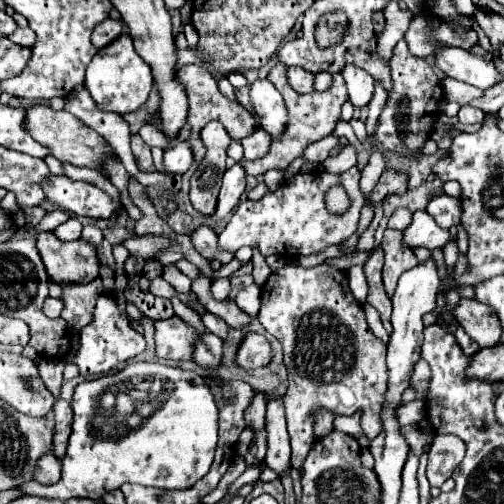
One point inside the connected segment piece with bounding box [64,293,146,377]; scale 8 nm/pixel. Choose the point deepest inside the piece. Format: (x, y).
(109, 340)

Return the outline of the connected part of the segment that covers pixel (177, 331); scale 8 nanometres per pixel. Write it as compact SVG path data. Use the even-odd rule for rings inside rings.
M180 317L158 319L154 321L154 341L156 341L156 357L172 359L172 361L190 361L194 351L194 341L198 341L198 333L190 329Z

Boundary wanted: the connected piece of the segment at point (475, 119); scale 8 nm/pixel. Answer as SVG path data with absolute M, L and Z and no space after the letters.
M464 105L464 107L460 109L460 113L458 113L458 119L460 119L460 123L470 123L470 125L474 125L474 123L482 123L482 121L484 121L484 113L482 113L480 109L474 109L474 107L470 107L470 105Z

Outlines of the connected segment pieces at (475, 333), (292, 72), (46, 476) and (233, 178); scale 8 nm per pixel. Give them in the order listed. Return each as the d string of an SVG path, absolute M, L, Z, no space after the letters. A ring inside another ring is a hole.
M462 299L452 315L480 347L492 347L500 343L502 327L490 305L482 305L476 299Z
M298 67L288 69L288 83L298 93L312 93L314 91L314 87L312 87L314 85L314 75L306 73L304 69L298 69Z
M46 453L40 457L34 479L42 485L54 485L60 481L60 473L62 473L62 463L54 453Z
M234 163L224 173L224 181L222 181L220 197L218 197L218 209L216 209L214 219L218 219L218 221L224 219L238 205L244 191L246 191L246 171L242 169L240 163Z

